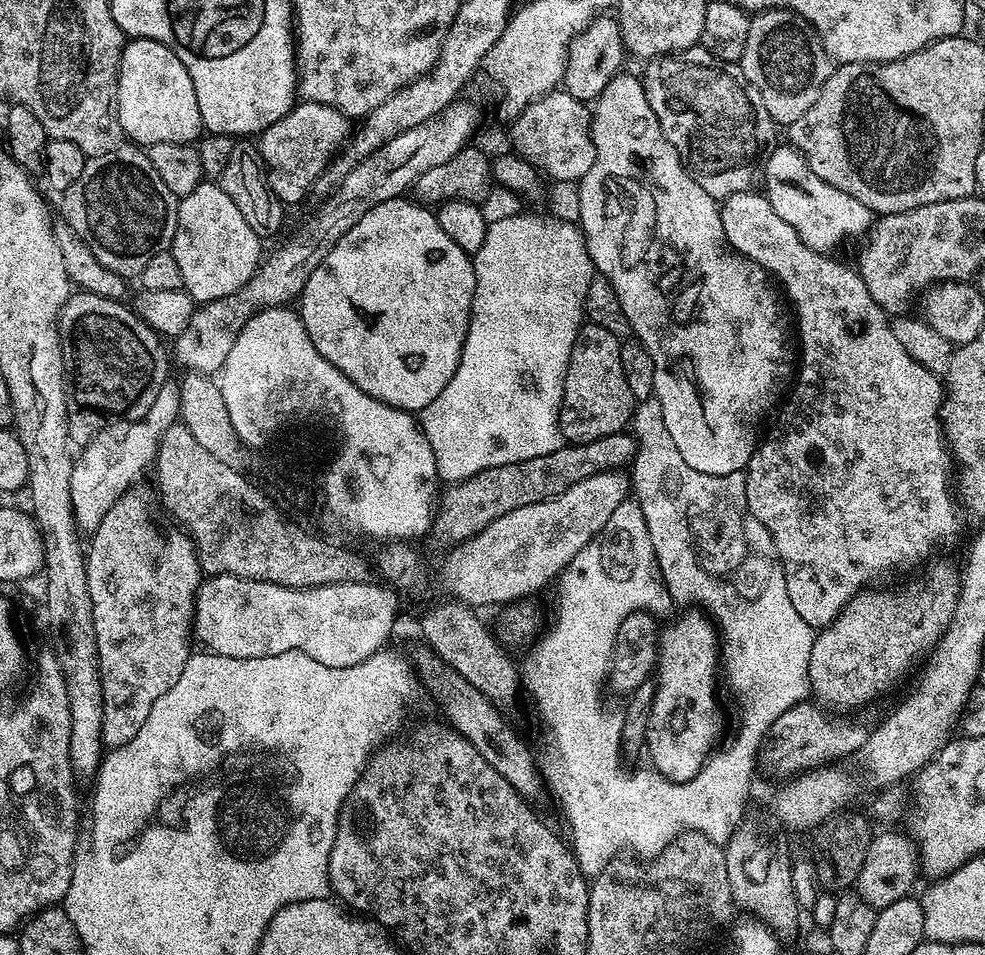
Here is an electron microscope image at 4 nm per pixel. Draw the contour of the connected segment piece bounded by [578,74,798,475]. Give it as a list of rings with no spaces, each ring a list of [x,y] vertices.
[[[616,75],[608,83],[606,90],[602,90],[602,94],[596,97],[594,101],[596,112],[594,108],[590,116],[596,161],[594,166],[590,166],[590,170],[586,170],[584,177],[578,181],[581,198],[581,214],[578,224],[584,234],[584,244],[588,247],[593,269],[614,286],[618,294],[618,302],[622,306],[622,314],[626,314],[635,339],[644,344],[646,350],[650,350],[654,358],[656,367],[654,396],[662,404],[662,415],[666,420],[666,427],[670,430],[670,435],[674,438],[674,443],[678,446],[683,461],[693,469],[710,475],[728,475],[734,471],[745,471],[756,449],[758,437],[761,435],[760,423],[763,422],[764,415],[772,407],[775,409],[781,403],[786,389],[793,383],[794,373],[798,368],[798,352],[794,347],[793,333],[791,336],[784,329],[785,301],[782,299],[781,289],[774,283],[773,277],[767,270],[755,264],[753,260],[746,259],[741,252],[729,249],[728,239],[722,230],[720,204],[710,194],[706,194],[702,186],[698,186],[698,182],[681,160],[678,150],[674,150],[666,134],[662,134],[662,126],[656,120],[654,110],[646,98],[641,77],[624,75]]]

